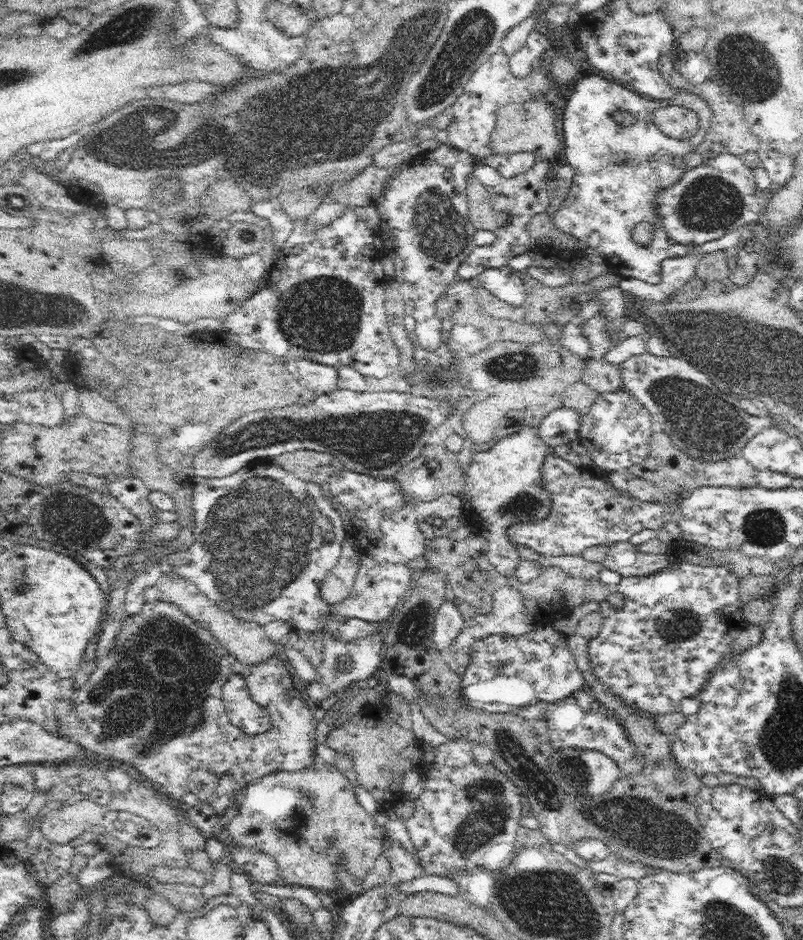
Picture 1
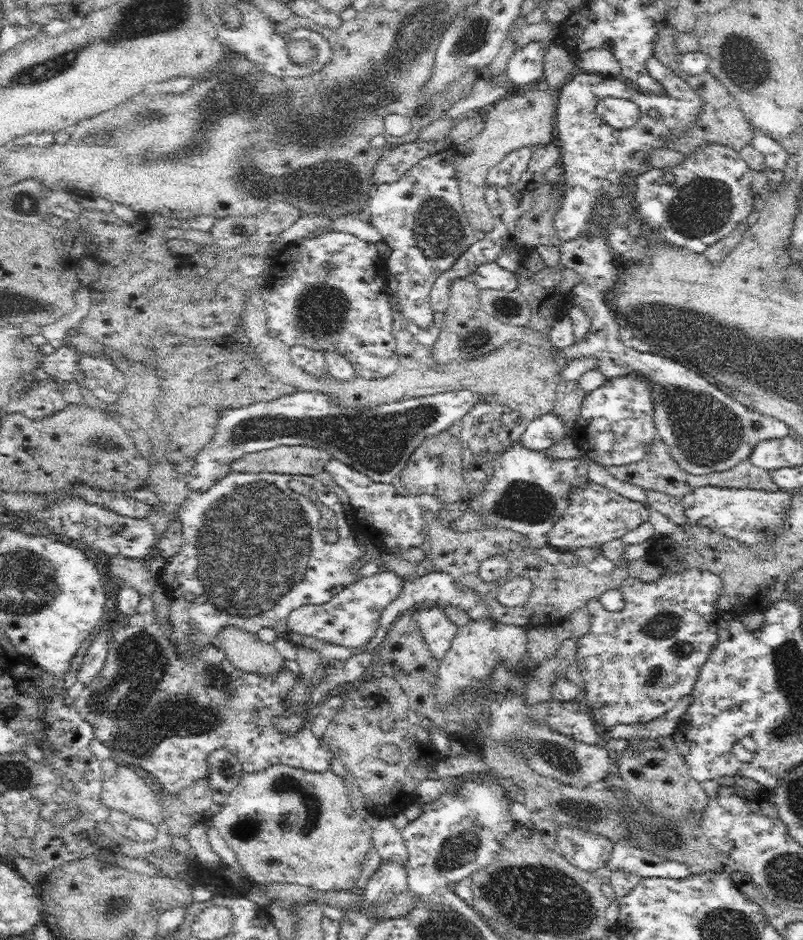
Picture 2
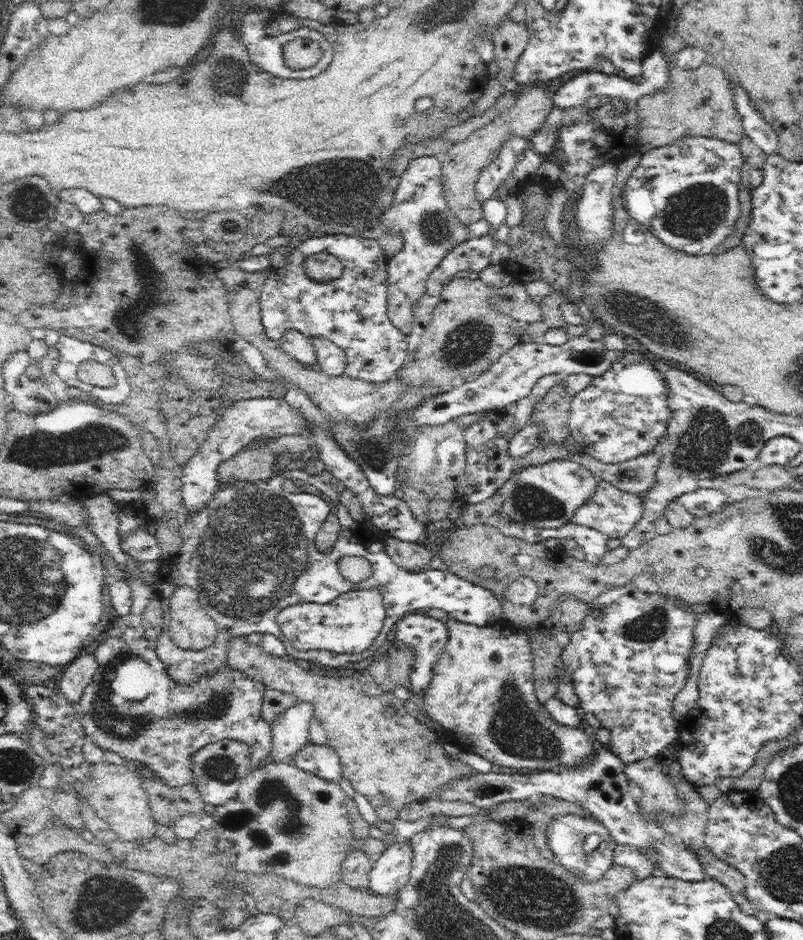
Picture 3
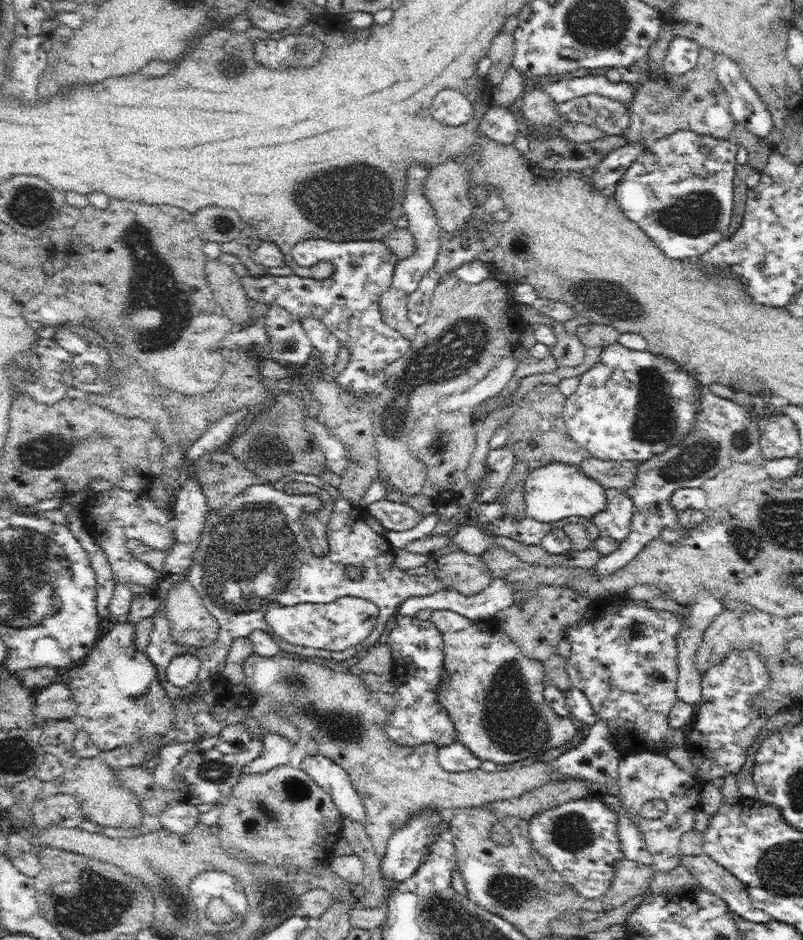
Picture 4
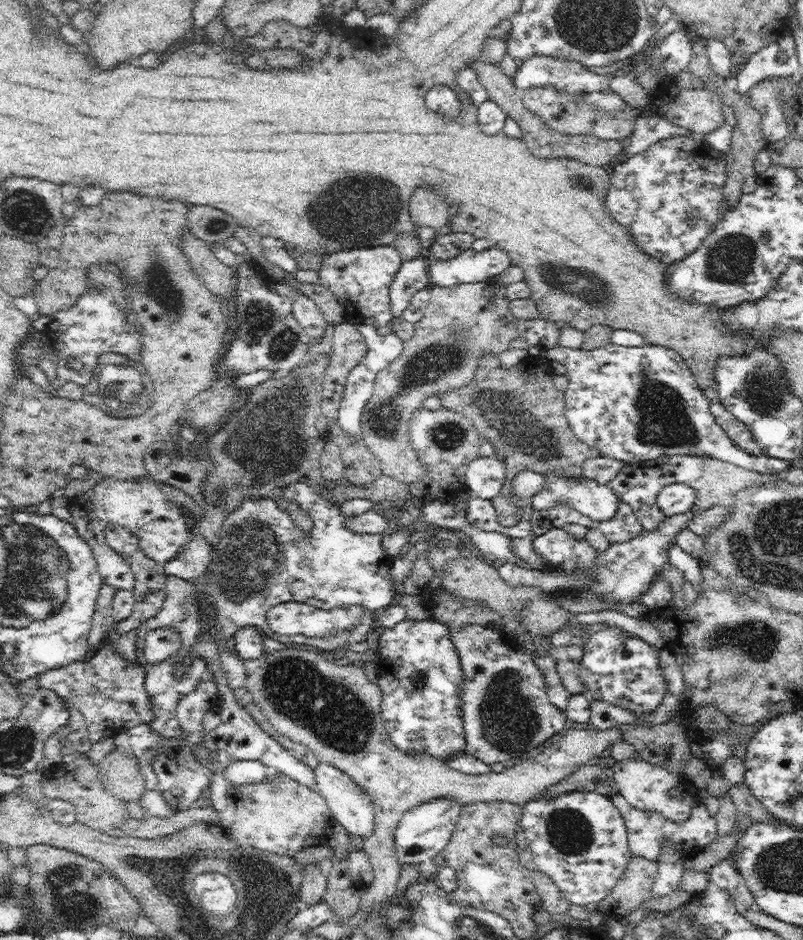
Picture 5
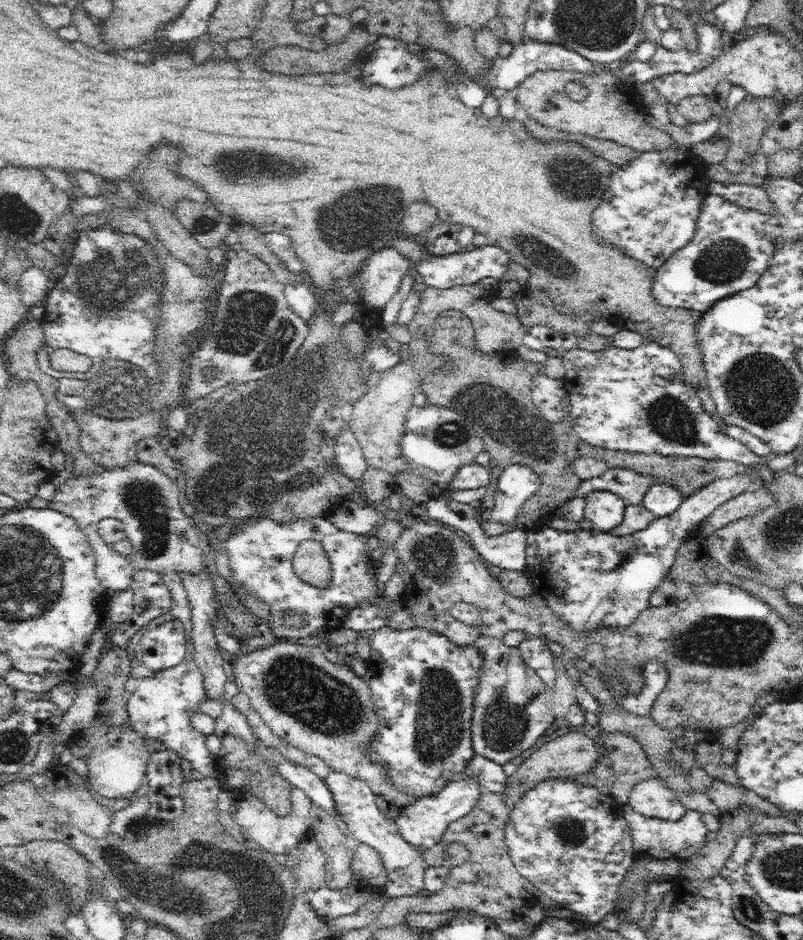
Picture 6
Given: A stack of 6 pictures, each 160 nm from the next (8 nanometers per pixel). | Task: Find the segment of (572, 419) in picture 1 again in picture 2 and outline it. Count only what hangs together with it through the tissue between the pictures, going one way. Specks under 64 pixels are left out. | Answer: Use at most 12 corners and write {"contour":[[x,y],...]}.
{"contour":[[558,416],[530,422],[520,444],[546,452],[572,437]]}

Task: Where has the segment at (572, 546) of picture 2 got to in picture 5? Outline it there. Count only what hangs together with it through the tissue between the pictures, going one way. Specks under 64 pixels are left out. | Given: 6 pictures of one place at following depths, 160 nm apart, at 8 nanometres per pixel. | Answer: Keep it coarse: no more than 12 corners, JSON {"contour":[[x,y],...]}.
{"contour":[[619,502],[612,520],[596,527],[611,544],[643,531],[633,508]]}

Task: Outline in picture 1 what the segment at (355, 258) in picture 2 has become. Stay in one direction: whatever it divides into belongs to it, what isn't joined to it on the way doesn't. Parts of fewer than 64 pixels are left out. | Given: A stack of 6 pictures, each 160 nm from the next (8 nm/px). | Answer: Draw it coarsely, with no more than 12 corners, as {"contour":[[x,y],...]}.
{"contour":[[295,220],[226,344],[399,366],[376,230]]}

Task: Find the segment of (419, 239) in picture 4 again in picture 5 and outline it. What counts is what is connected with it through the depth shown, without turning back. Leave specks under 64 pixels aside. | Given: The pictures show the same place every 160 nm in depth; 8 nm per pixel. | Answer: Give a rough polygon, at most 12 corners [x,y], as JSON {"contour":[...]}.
{"contour":[[429,256],[403,261],[389,288],[391,313],[408,308],[430,286]]}

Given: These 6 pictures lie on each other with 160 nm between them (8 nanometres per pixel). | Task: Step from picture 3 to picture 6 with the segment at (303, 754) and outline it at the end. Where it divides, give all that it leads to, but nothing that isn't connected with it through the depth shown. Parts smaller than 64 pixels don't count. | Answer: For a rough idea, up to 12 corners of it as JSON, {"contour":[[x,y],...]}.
{"contour":[[325,778],[353,843],[375,848],[389,899],[425,889],[423,854],[362,779]]}

